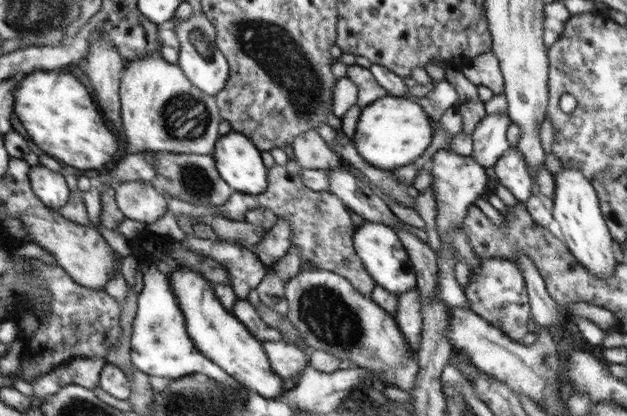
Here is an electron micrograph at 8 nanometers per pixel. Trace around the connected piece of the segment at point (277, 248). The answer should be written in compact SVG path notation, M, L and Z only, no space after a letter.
M278 217L271 230L252 249L258 259L270 268L287 253L291 244L291 222L285 218Z

